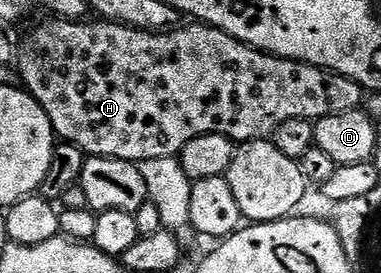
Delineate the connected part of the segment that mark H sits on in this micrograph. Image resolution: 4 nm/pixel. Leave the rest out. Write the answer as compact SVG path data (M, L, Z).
M50 18L49 23L41 23L25 40L19 43L16 70L19 72L20 82L24 90L32 95L38 105L47 113L53 126L53 134L58 140L74 143L86 156L102 155L115 157L123 161L131 161L138 165L148 164L151 159L167 157L168 159L180 156L183 145L187 141L195 141L195 137L204 135L226 135L234 144L240 145L252 139L269 139L283 121L292 119L318 120L335 113L347 113L358 110L363 103L363 88L355 81L333 71L326 71L324 67L316 67L310 63L300 63L294 59L284 59L278 55L271 55L268 51L260 51L257 47L249 47L241 43L227 32L218 27L210 27L208 23L189 21L176 29L164 31L141 31L138 27L128 27L122 23L107 23L104 21L78 21L75 19Z

